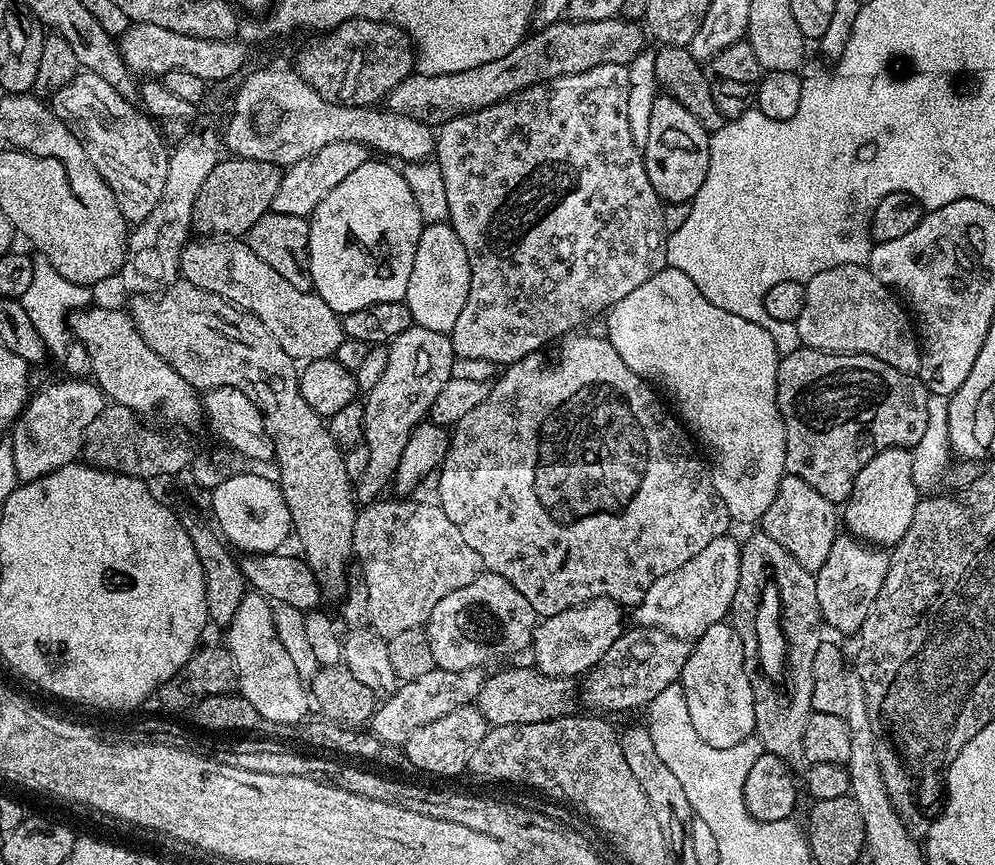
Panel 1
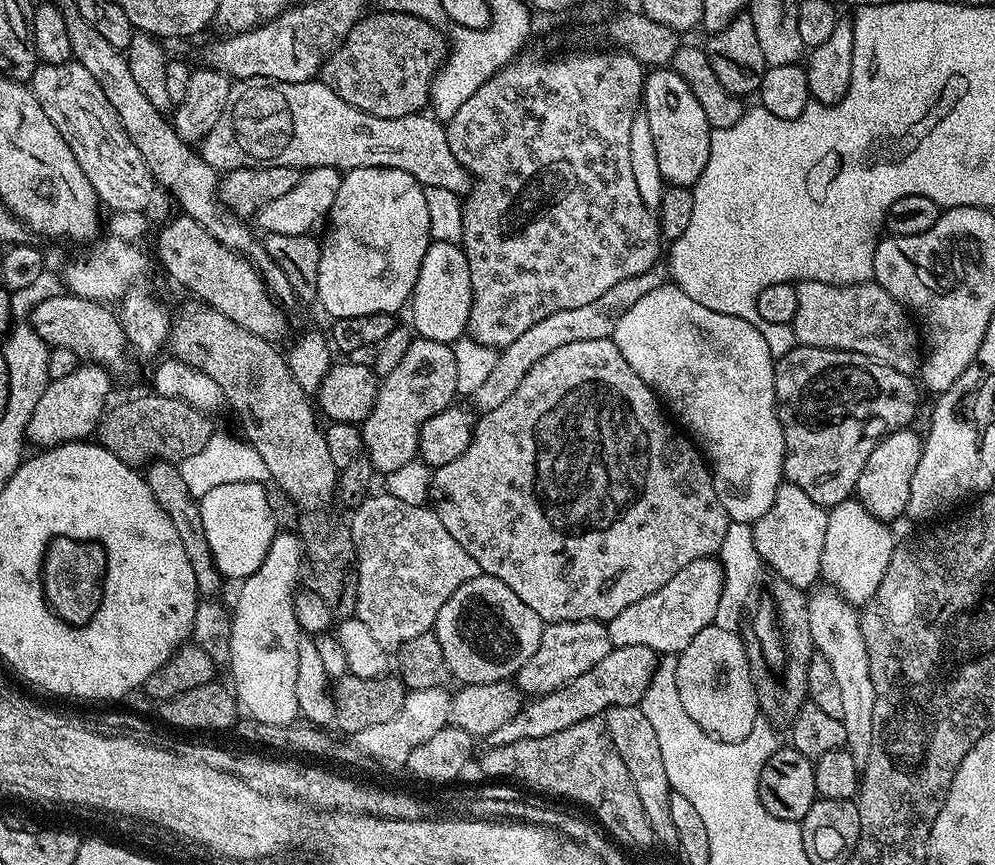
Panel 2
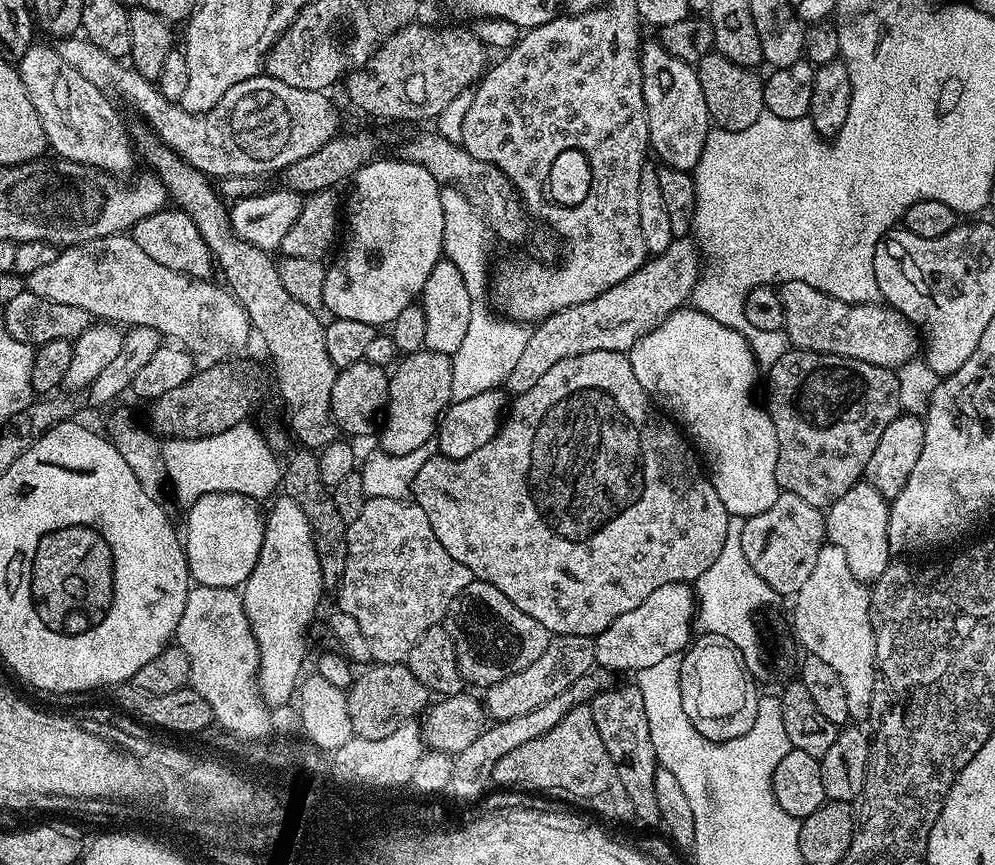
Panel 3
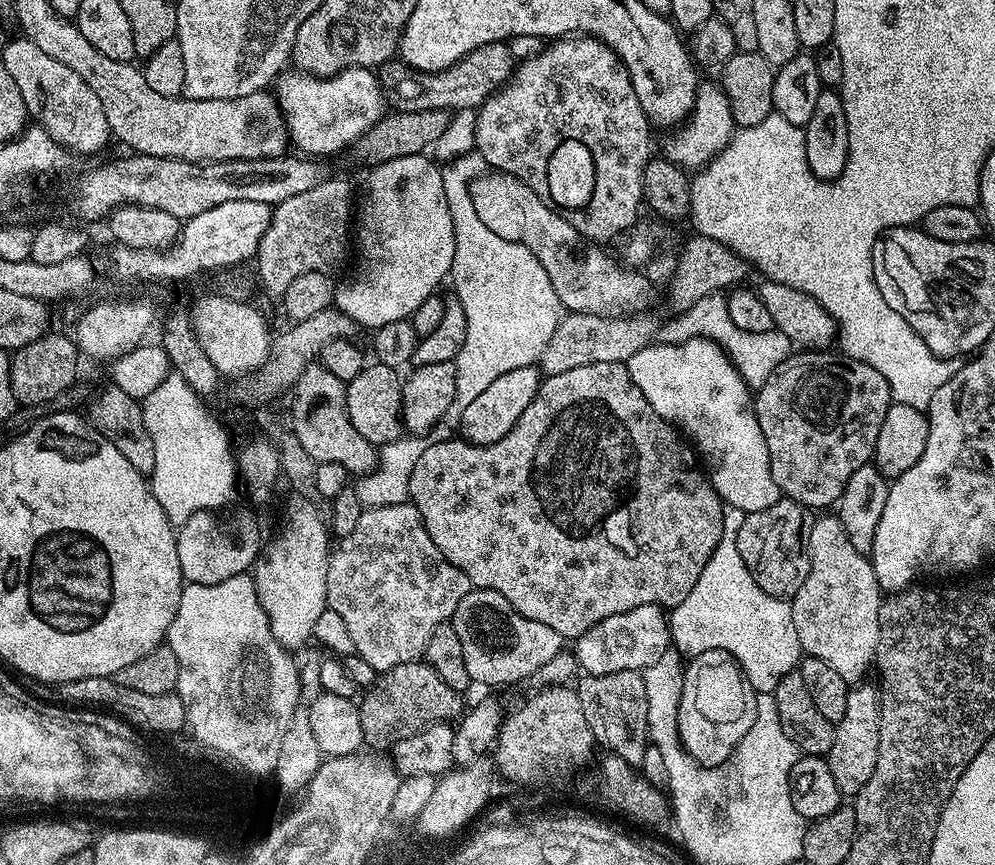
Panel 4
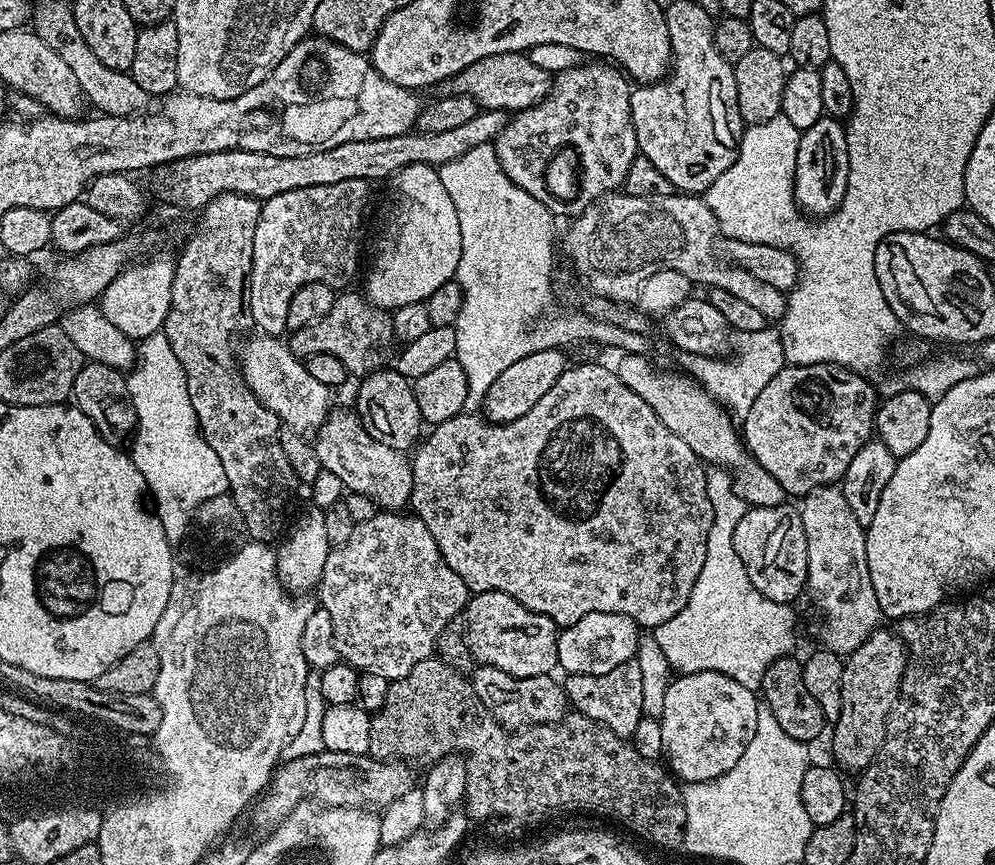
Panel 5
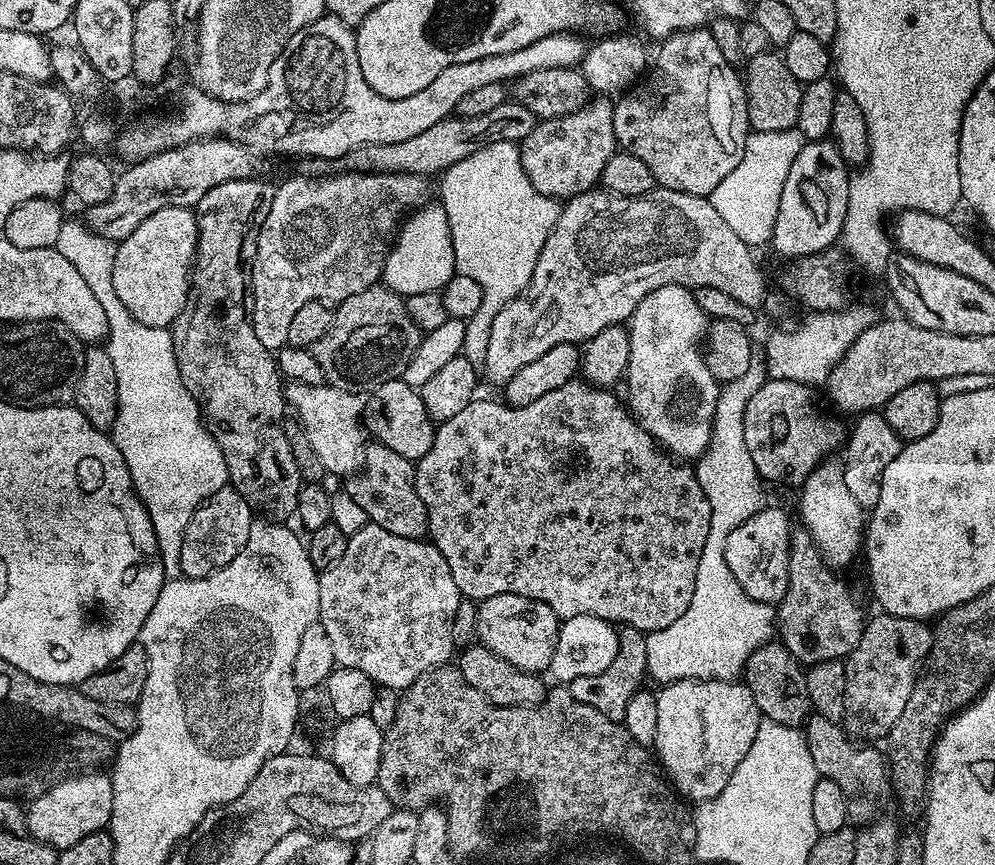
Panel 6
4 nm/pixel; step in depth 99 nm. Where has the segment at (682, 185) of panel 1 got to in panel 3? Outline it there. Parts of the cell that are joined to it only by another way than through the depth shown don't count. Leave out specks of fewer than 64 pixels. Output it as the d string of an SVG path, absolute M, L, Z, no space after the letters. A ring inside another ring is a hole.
M659 42L645 43L641 47L640 65L651 151L654 156L656 152L663 167L692 172L702 158L710 131L706 98L702 98L702 82L698 82L696 69L670 54Z

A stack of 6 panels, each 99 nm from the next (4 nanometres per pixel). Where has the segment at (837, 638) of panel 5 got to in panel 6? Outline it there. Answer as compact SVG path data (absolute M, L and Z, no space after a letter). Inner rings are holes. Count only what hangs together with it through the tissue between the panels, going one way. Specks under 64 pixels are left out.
M826 458L819 464L811 474L799 485L800 492L800 514L804 518L803 527L812 535L816 548L822 554L822 558L833 570L844 570L856 560L856 555L861 555L866 535L866 510L858 506L858 501L852 497L850 490L846 487L846 474L843 463L836 458Z

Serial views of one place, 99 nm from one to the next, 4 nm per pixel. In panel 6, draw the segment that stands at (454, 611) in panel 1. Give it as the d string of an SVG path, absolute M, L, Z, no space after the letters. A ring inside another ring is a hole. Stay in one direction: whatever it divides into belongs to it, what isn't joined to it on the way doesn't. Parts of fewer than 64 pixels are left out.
M498 594L494 598L479 601L476 610L476 639L483 647L494 650L498 658L506 658L510 666L518 666L523 672L544 674L551 669L561 623L560 617L554 614L554 610L550 610L550 606L534 598L522 598L518 594Z

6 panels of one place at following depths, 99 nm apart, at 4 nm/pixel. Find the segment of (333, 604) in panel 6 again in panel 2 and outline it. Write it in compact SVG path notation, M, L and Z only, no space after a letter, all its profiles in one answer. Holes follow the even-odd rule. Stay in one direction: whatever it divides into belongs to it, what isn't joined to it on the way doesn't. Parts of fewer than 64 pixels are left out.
M369 494L350 516L350 527L356 547L356 573L358 574L358 594L356 595L355 619L361 620L378 646L389 650L401 648L410 638L426 634L436 627L438 610L446 606L450 594L458 586L466 586L474 577L481 575L478 562L454 542L450 530L442 526L442 518L431 507L419 504L406 506L398 498L387 494Z

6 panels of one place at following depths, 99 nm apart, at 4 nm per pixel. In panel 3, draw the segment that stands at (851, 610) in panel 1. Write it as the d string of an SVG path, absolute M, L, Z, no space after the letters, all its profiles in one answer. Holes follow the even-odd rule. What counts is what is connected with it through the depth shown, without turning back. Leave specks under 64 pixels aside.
M861 482L850 486L850 490L846 490L846 494L826 510L824 531L827 543L838 546L838 550L846 554L846 562L850 570L854 570L854 578L874 582L888 568L893 555L888 545L889 507L889 501L878 494L874 486Z

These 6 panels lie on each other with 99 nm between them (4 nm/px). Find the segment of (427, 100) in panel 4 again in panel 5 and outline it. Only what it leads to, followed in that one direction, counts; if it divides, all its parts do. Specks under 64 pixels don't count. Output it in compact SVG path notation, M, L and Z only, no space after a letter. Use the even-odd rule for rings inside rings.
M507 52L501 56L487 56L453 76L450 81L451 91L455 95L474 98L481 109L499 108L501 112L515 114L533 108L547 98L552 91L553 77L546 71L534 66L523 52Z

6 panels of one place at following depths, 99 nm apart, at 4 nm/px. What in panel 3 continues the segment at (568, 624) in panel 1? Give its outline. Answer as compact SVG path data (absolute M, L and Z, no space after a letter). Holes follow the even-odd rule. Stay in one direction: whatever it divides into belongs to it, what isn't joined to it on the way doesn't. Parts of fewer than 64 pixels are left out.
M558 636L549 639L546 650L538 657L538 662L530 662L526 670L502 678L502 682L487 685L482 703L487 715L493 721L514 718L516 715L529 714L543 703L562 694L573 686L578 678L593 671L596 664L596 645L590 636Z

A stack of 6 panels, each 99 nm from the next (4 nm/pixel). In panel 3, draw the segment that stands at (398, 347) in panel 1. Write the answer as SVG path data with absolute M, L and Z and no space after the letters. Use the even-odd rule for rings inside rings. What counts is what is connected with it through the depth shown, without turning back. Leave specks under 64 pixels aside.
M421 350L404 356L395 368L396 373L393 371L388 377L388 407L378 432L379 447L392 456L405 456L410 450L425 447L435 437L444 409L453 403L452 358Z

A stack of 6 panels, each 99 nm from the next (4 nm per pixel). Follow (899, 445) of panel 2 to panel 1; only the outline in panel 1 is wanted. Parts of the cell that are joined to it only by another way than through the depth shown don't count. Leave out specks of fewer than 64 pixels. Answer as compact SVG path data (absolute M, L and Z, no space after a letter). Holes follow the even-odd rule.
M887 448L858 474L854 482L854 490L842 508L842 524L856 539L865 541L873 546L895 546L910 530L910 522L914 518L916 503L921 500L921 493L912 480L914 462L912 454L906 448Z

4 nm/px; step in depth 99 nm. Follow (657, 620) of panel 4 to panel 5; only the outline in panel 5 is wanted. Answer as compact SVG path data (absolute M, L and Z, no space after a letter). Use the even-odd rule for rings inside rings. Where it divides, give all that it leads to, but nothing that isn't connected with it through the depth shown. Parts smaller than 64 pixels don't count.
M595 612L586 614L586 618L578 618L569 628L558 635L557 665L565 673L573 676L597 676L610 674L614 666L622 666L622 662L633 659L638 652L638 626L628 616Z

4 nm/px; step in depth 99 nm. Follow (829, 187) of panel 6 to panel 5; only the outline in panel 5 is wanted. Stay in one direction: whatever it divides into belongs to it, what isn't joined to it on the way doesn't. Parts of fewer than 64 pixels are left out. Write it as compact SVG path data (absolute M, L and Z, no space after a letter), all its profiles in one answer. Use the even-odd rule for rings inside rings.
M825 115L814 122L814 126L799 133L796 142L796 182L792 189L797 205L812 218L831 216L844 201L849 170L848 134L845 125Z

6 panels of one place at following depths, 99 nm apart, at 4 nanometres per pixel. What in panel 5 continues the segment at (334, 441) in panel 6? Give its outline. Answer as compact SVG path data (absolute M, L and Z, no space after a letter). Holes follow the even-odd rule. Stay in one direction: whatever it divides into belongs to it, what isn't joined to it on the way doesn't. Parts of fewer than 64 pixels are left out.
M256 334L256 337L238 352L238 363L244 380L254 390L254 394L280 419L285 429L301 434L315 433L323 424L328 413L333 411L333 389L322 386L318 378L310 375L307 363L292 353L280 336Z

